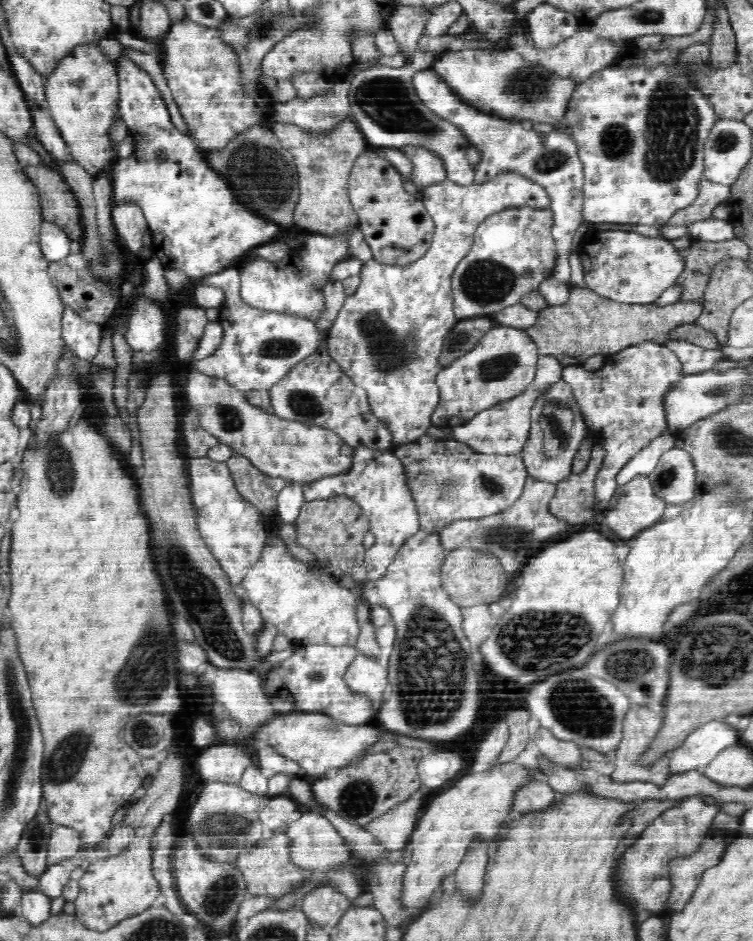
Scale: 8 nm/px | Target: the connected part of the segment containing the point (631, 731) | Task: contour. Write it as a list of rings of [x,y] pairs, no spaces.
[[[632,704],[624,716],[622,740],[616,750],[615,768],[611,774],[614,782],[647,781],[648,773],[642,769],[640,758],[660,730],[660,716],[645,706]]]

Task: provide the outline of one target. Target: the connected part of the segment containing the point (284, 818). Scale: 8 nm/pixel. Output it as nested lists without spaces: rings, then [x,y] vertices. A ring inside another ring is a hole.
[[[286,794],[268,798],[264,810],[260,812],[261,823],[266,830],[277,832],[300,814],[300,808],[302,806]]]

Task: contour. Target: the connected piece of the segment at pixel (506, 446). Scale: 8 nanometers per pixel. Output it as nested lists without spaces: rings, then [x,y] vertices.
[[[540,355],[534,382],[524,390],[524,393],[508,401],[495,404],[489,410],[476,414],[464,426],[456,426],[452,430],[440,430],[440,427],[432,425],[428,428],[427,435],[440,439],[448,434],[448,436],[463,442],[470,449],[481,454],[520,456],[520,452],[523,450],[531,431],[531,411],[534,404],[536,404],[545,391],[549,390],[549,387],[563,380],[563,367],[556,357]]]

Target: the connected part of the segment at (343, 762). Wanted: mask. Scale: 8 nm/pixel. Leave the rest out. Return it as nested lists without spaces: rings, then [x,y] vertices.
[[[319,712],[282,713],[282,716],[264,722],[254,734],[254,738],[266,742],[257,746],[258,766],[268,774],[282,773],[300,777],[302,774],[324,777],[330,768],[340,770],[346,766],[356,766],[366,755],[366,750],[380,740],[379,730],[372,726],[342,724],[339,720]]]

